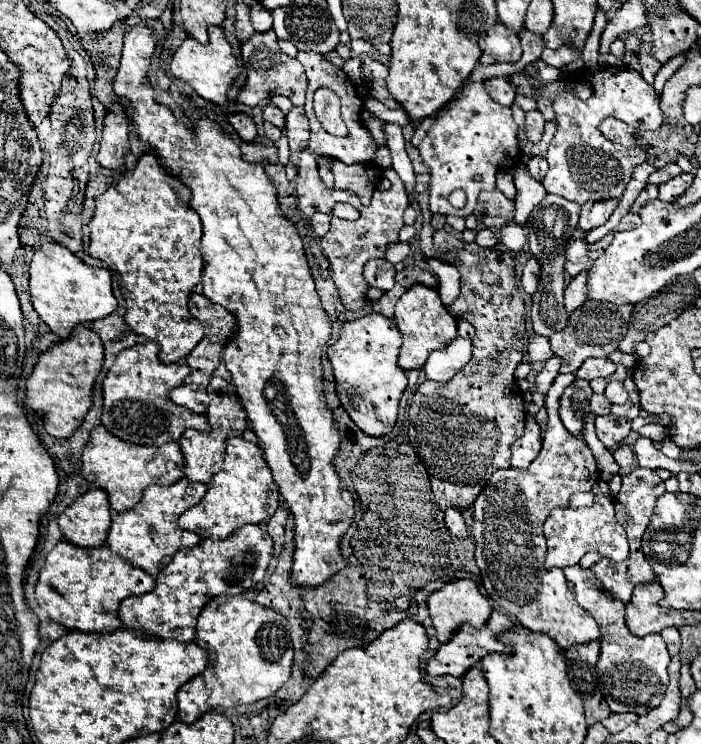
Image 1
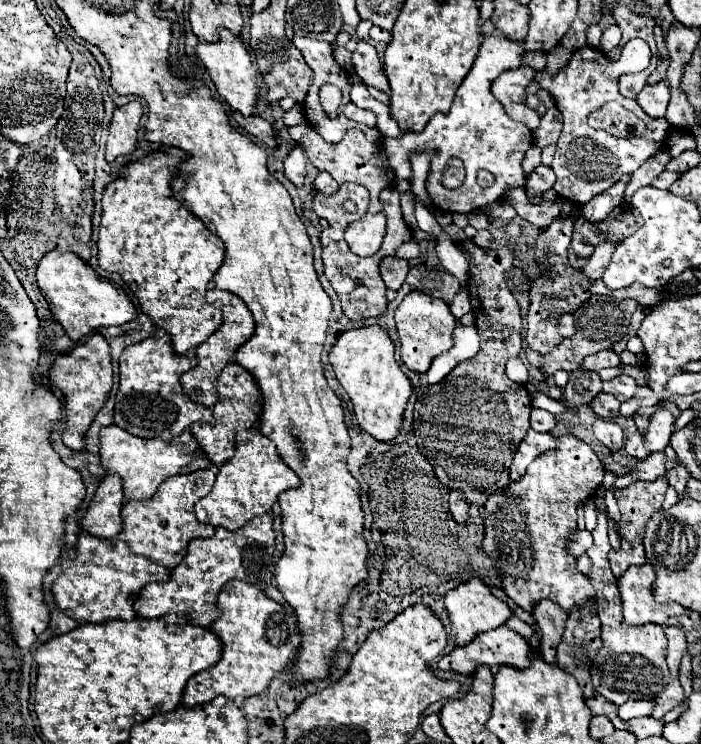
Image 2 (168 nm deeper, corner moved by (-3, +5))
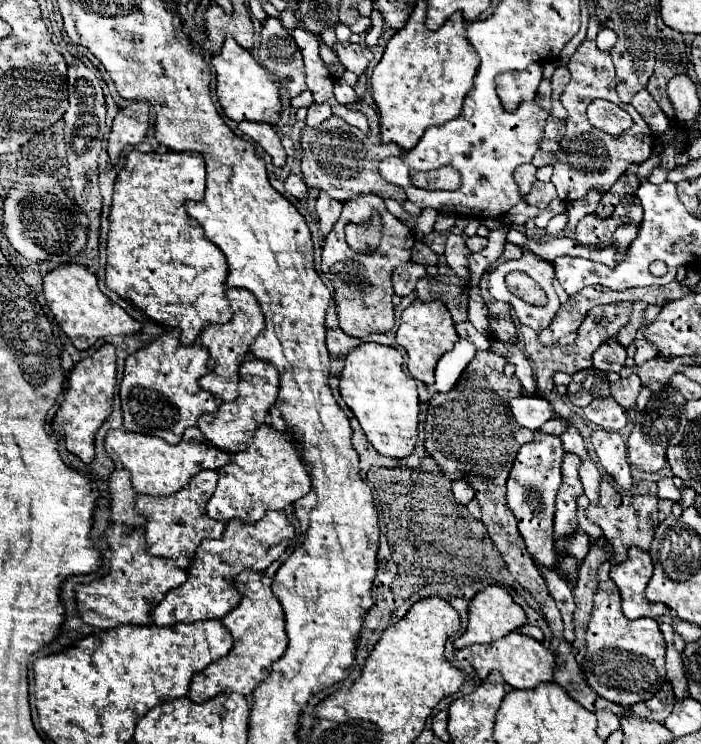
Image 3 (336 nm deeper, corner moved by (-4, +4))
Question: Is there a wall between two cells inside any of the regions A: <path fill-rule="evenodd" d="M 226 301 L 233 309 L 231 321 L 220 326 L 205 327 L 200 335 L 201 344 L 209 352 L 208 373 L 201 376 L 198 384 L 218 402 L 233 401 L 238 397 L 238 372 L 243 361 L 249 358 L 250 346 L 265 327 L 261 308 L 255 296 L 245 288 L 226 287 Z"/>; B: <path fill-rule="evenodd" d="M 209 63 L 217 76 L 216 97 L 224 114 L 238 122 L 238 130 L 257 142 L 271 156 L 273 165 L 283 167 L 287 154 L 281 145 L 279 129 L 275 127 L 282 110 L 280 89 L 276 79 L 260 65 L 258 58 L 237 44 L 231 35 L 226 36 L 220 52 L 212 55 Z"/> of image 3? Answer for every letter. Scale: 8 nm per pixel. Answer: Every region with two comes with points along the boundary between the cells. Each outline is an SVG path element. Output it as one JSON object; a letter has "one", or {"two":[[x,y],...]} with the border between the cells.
{"A":"one","B":{"two":[[238,123],[241,120],[251,120],[271,123],[274,126]]}}

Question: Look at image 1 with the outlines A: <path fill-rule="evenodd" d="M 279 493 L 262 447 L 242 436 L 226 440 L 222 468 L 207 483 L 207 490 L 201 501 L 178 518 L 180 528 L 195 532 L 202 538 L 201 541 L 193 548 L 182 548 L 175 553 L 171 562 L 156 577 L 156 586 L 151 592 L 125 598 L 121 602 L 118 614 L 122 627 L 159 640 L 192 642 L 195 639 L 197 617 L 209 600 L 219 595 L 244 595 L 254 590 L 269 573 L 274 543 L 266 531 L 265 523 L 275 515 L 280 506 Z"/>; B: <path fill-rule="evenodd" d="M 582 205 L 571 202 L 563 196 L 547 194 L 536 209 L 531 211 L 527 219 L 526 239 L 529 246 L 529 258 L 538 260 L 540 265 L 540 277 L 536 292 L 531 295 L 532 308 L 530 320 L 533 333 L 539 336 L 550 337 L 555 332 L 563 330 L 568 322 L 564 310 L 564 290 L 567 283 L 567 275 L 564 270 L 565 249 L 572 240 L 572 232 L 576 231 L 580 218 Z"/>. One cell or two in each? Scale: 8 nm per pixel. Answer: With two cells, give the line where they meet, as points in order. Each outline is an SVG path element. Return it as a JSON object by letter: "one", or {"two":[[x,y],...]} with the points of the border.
{"A":{"two":[[264,524],[241,525],[222,538],[208,537],[202,539]]},"B":"one"}

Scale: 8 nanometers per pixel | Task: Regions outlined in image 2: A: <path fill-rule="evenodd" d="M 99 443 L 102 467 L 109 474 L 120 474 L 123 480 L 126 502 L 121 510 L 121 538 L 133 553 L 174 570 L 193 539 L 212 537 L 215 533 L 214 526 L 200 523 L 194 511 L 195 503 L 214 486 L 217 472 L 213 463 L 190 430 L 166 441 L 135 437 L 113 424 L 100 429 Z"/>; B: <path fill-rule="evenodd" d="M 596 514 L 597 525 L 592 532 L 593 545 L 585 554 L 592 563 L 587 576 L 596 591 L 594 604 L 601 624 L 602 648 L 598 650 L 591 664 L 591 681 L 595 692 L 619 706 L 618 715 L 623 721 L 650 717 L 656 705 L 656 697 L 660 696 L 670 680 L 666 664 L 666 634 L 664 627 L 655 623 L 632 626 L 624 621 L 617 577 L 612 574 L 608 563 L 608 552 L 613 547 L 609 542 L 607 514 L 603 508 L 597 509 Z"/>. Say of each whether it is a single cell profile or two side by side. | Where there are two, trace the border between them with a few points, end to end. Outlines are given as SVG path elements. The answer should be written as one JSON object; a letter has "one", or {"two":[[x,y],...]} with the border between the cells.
{"A":{"two":[[213,468],[204,468],[170,476],[149,498],[126,500]]},"B":{"two":[[654,700],[652,698],[629,699],[619,706]]}}

